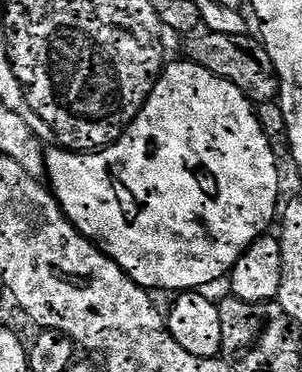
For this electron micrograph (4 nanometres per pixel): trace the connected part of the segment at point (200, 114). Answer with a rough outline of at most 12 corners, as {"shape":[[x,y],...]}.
{"shape":[[170,62],[136,121],[45,152],[139,286],[222,282],[279,215],[254,104]]}

